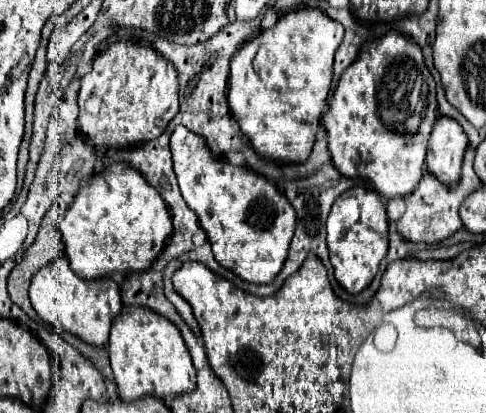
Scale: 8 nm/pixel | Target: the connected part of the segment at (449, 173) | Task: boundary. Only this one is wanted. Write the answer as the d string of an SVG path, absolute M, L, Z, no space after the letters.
M441 116L431 132L427 148L427 170L445 186L453 186L461 178L463 154L469 140L463 128L447 116Z

